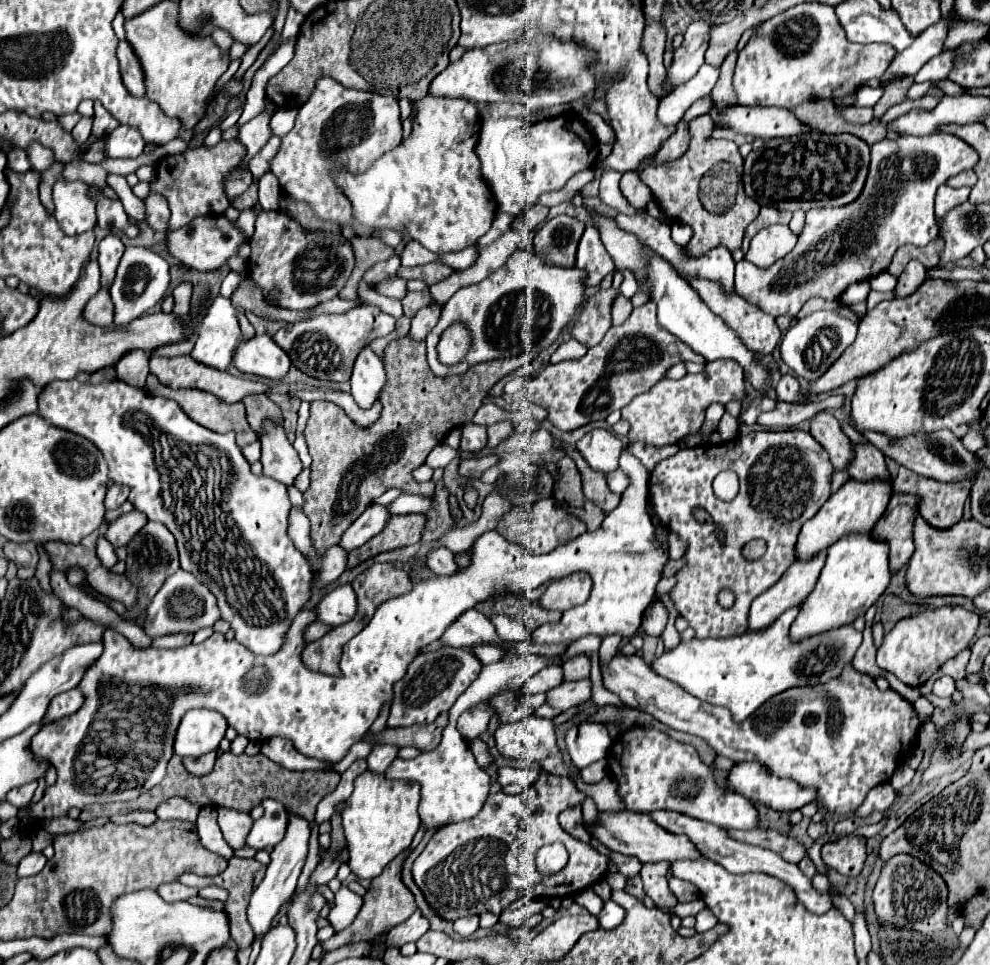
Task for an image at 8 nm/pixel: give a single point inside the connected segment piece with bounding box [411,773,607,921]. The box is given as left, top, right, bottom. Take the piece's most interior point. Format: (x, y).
(485, 864)

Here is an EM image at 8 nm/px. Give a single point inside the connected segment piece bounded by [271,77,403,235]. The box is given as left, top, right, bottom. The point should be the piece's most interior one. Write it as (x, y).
(358, 127)

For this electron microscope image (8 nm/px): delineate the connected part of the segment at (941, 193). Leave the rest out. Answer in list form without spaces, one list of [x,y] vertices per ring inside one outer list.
[[[941,185],[937,189],[937,197],[935,197],[935,215],[939,221],[943,221],[945,213],[951,211],[953,207],[965,203],[969,199],[969,187],[959,187],[959,189],[953,189],[949,185]]]

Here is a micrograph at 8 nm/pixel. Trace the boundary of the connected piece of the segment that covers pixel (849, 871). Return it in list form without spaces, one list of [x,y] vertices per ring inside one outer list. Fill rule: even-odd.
[[[847,835],[835,843],[827,843],[821,849],[821,857],[825,865],[839,871],[847,877],[857,877],[863,871],[867,853],[865,853],[865,839]]]

